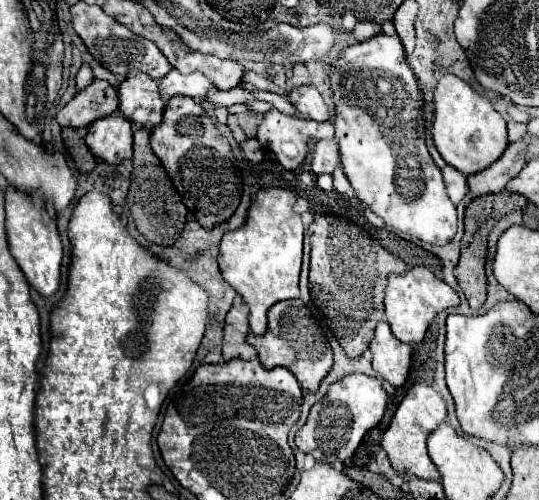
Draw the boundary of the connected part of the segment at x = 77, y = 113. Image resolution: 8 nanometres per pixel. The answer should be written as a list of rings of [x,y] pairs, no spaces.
[[[94,80],[86,90],[78,92],[56,116],[60,126],[86,128],[98,118],[106,118],[118,110],[116,90],[104,82]]]

